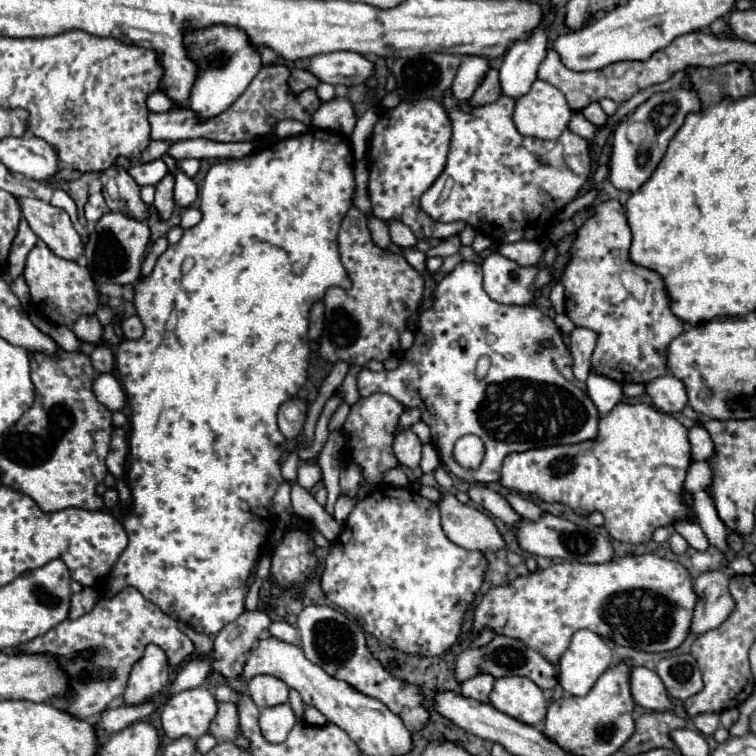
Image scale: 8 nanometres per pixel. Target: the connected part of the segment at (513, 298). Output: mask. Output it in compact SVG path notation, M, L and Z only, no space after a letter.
M497 251L483 259L483 287L491 299L507 305L519 305L531 301L535 289L541 289L551 281L549 269L521 267L515 261L499 255Z

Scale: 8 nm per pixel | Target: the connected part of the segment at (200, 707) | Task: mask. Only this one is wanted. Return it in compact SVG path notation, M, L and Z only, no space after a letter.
M195 687L173 695L163 713L163 731L171 739L191 737L197 739L209 731L211 721L217 715L217 699L207 687Z

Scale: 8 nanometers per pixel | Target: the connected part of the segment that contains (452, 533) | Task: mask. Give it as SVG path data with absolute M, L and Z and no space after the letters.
M451 493L443 495L439 511L443 531L455 545L481 553L499 551L505 547L505 539L501 537L493 519L475 507L459 503Z

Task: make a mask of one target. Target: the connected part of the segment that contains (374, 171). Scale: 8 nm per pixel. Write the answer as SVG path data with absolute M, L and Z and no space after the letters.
M409 101L399 103L395 109L385 111L379 121L375 123L373 129L373 137L371 137L371 147L369 147L369 157L367 157L367 165L369 165L369 195L371 195L371 205L373 205L373 215L381 221L401 221L405 223L415 237L437 237L437 239L447 239L459 233L459 225L457 223L439 223L433 221L419 205L419 199L423 195L423 189L429 189L435 179L439 177L439 173L445 167L447 161L447 151L449 151L449 141L451 141L451 119L445 111L445 107L437 101L415 101L415 105L411 105Z

